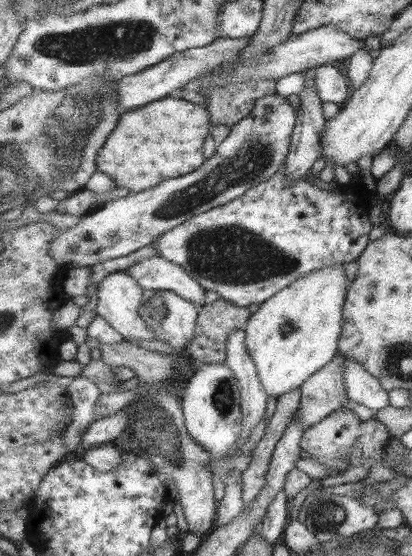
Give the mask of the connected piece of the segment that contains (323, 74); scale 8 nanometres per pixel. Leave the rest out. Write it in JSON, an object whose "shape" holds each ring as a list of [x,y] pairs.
{"shape":[[[327,64],[318,68],[317,84],[324,102],[334,102],[341,108],[345,107],[353,95],[349,86],[350,78],[338,68],[338,64]]]}

